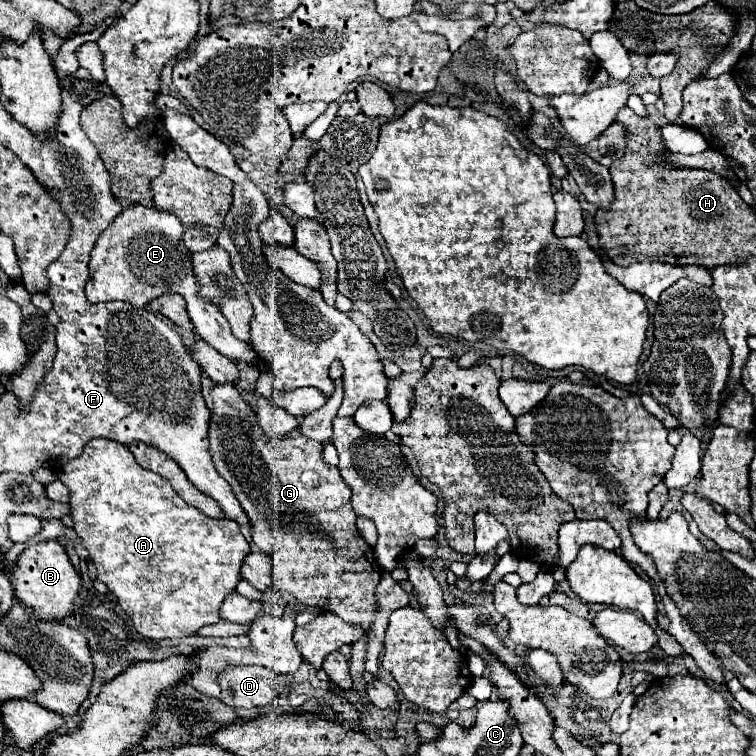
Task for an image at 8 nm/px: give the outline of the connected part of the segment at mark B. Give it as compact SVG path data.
M43 541L27 547L19 555L17 567L11 575L15 599L25 605L33 617L43 621L65 621L65 617L73 615L75 597L81 589L81 579L71 565L65 547L59 541Z

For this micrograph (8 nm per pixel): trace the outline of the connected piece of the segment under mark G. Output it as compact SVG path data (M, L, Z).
M217 383L211 387L211 397L213 397L213 413L211 413L211 425L209 425L209 441L211 441L211 451L213 451L213 463L217 467L217 471L221 473L223 479L227 479L241 503L241 507L245 509L245 513L249 515L249 521L251 521L251 531L253 531L253 543L265 551L272 559L272 587L275 590L285 591L289 595L293 595L299 603L303 605L313 605L313 607L321 607L321 609L327 609L327 611L333 611L337 613L343 621L347 623L359 623L363 629L369 629L371 621L373 621L373 611L377 609L377 599L375 599L375 587L381 579L381 567L377 565L377 559L375 559L375 553L373 553L373 547L369 547L365 543L365 539L359 535L359 529L355 525L355 513L351 509L351 489L349 485L345 485L345 481L341 481L339 477L339 469L333 467L333 465L327 465L323 461L323 443L319 441L311 441L309 437L305 437L301 433L299 427L293 429L293 433L289 433L289 437L283 437L281 441L275 441L271 437L265 437L265 433L259 429L255 417L253 417L253 409L243 401L243 397L239 395L239 391L235 389L233 383Z

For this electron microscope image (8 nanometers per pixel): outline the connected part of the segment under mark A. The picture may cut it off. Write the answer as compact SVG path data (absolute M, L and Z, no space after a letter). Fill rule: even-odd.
M93 439L85 445L81 457L69 461L57 475L69 487L73 529L89 551L97 567L97 577L117 597L121 609L131 617L139 635L147 639L175 639L195 635L205 625L221 621L219 609L229 593L235 593L241 581L239 569L249 543L231 519L211 519L187 505L163 477L143 469L129 447Z

